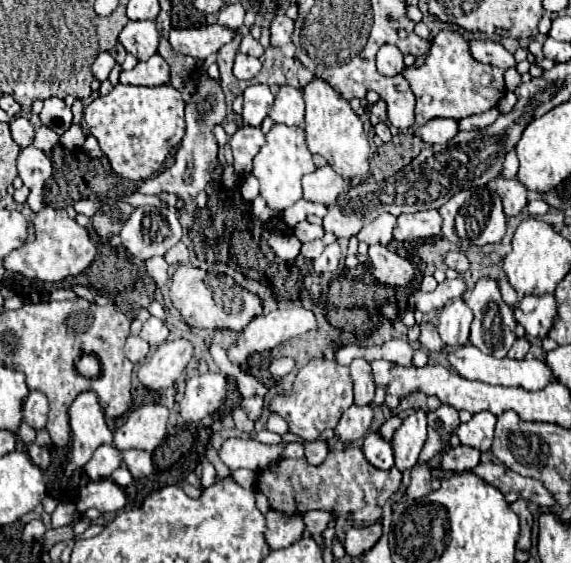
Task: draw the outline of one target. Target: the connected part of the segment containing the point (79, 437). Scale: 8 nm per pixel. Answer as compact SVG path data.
M80 393L68 413L72 427L72 453L64 467L66 477L70 477L74 469L86 465L100 445L112 443L112 433L104 421L104 411L96 393Z

